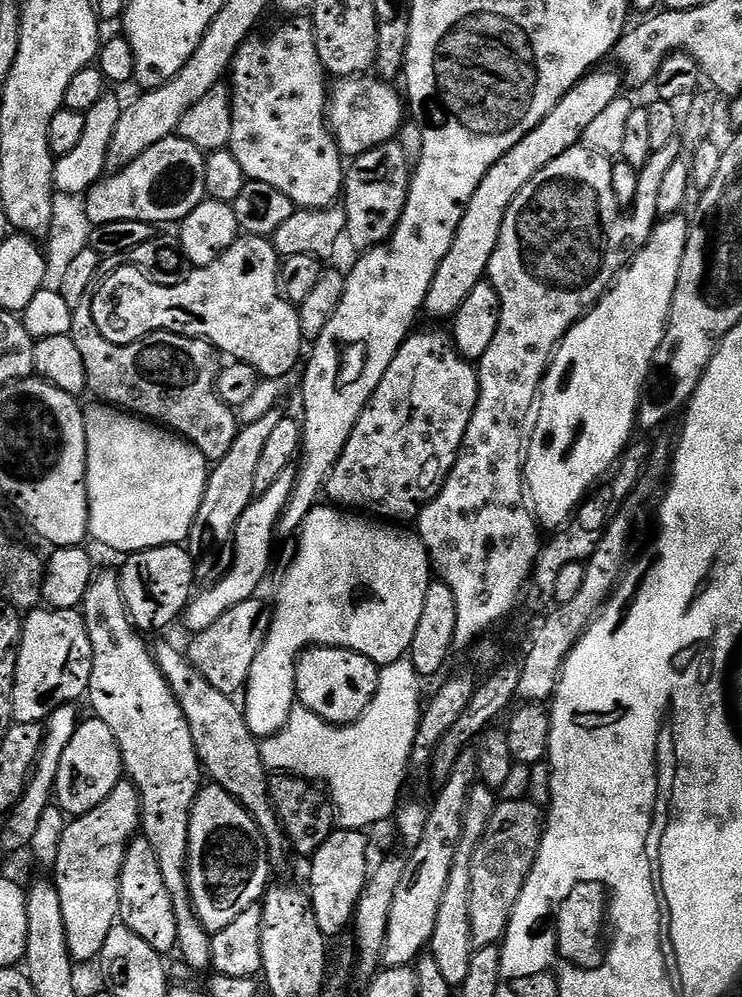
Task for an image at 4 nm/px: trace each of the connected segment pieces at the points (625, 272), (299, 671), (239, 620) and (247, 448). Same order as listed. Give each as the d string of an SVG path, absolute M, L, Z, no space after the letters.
M684 214L663 217L657 223L656 229L652 232L652 237L645 242L644 247L639 249L629 259L627 265L620 269L620 275L612 281L612 287L605 292L599 302L585 312L580 320L564 336L564 339L556 345L556 350L552 354L548 366L548 372L544 376L544 381L540 384L540 395L538 397L538 407L534 413L534 423L530 429L530 435L524 453L524 487L526 489L526 500L530 505L539 527L544 530L559 530L572 519L572 513L577 506L582 503L585 496L608 475L616 466L616 461L623 454L633 439L638 428L638 413L640 411L640 398L642 389L648 379L648 373L652 371L652 359L658 350L658 346L664 337L664 331L668 329L668 315L670 306L674 298L674 290L678 286L678 270L682 266L682 254L686 254L686 238L688 237L689 217Z
M349 648L304 649L296 662L296 698L327 724L353 724L370 706L378 690L380 668L370 658Z
M253 598L234 606L234 610L226 610L218 622L206 626L206 630L195 633L191 637L186 655L194 670L214 686L214 690L222 690L222 694L235 697L243 693L247 683L250 666L262 648L262 642L268 633L270 619L269 609L264 609L260 598Z
M279 407L262 414L258 422L243 425L234 438L234 446L226 450L221 460L215 461L209 471L206 490L202 494L202 506L198 506L198 514L194 518L194 526L190 530L186 541L196 560L197 573L216 572L220 574L226 568L224 551L231 549L234 544L234 533L244 511L252 505L257 495L254 490L254 473L258 466L262 449L266 446L270 433L278 426L278 422L285 420L285 413Z

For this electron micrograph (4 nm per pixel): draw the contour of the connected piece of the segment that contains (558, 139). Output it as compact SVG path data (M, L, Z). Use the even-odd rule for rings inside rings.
M593 70L578 81L575 88L561 98L558 106L554 106L554 110L550 110L550 114L546 114L546 118L542 118L542 122L538 122L538 126L534 126L534 130L530 130L530 134L526 134L526 138L522 138L518 146L502 154L502 158L498 158L498 162L490 166L486 178L478 182L478 190L474 190L470 202L464 205L462 222L458 222L458 234L454 234L454 242L450 242L450 250L446 250L446 258L442 258L442 266L438 266L434 274L434 282L430 282L430 290L424 299L425 313L429 312L436 320L447 321L455 316L462 302L466 302L470 290L485 283L492 251L494 246L498 246L498 234L502 234L506 210L510 210L510 202L518 198L518 190L522 190L522 186L526 186L526 182L530 182L530 178L534 178L538 170L550 166L554 158L577 147L584 139L586 126L606 106L622 96L621 73L616 70L600 71Z

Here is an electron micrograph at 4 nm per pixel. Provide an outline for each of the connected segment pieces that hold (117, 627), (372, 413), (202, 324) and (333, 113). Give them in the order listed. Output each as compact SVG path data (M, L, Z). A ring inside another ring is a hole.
M97 571L93 575L90 586L86 586L82 615L92 647L86 700L96 711L93 712L95 719L106 722L114 738L118 738L125 777L140 793L142 835L150 842L154 858L158 858L162 882L166 882L170 902L174 902L174 918L178 922L175 951L180 952L179 959L193 973L207 973L212 968L212 938L196 917L192 896L188 893L190 818L202 787L202 769L194 738L190 738L190 726L162 670L156 665L153 649L144 645L145 637L128 616L120 577L115 571Z
M432 328L429 332L413 331L405 340L404 344L398 350L394 362L382 374L382 382L374 390L374 394L368 399L368 404L362 410L358 422L352 427L350 438L334 466L334 470L328 476L326 485L326 496L329 496L333 505L339 506L344 510L355 510L360 514L367 514L372 518L379 518L384 522L404 522L400 520L415 521L419 517L420 511L432 501L442 490L450 470L460 453L460 447L466 434L466 426L470 426L470 418L478 406L478 394L480 393L480 374L477 365L473 361L467 360L462 353L456 349L456 343L452 341L451 335L447 331L439 332L438 329Z
M244 234L234 242L234 246L230 246L217 260L210 262L210 266L192 268L183 280L147 280L144 277L147 275L141 269L123 266L113 276L105 275L104 285L102 280L99 287L91 293L90 323L98 326L109 344L129 344L152 332L173 332L179 336L205 340L217 353L225 352L233 361L250 366L263 379L284 380L295 370L296 363L297 368L301 363L300 347L305 341L298 322L297 305L280 295L278 274L281 259L269 237Z
M361 74L337 79L335 84L336 89L333 87L328 97L326 123L340 147L341 157L361 156L374 146L397 139L406 120L406 108L401 93L399 96L391 83L372 74Z

